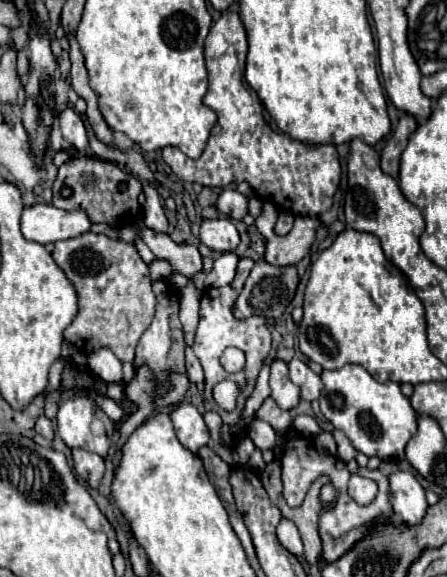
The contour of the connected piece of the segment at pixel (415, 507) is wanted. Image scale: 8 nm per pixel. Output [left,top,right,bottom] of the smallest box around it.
[390,472,428,526]

